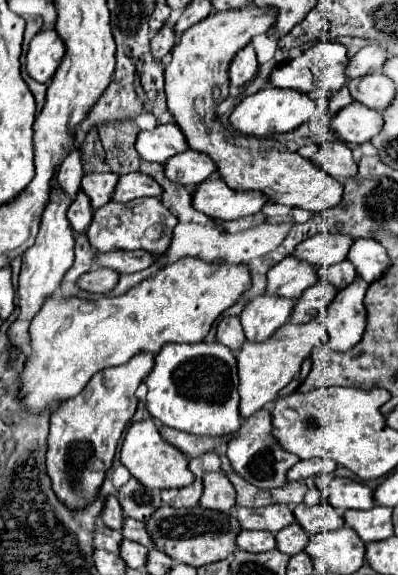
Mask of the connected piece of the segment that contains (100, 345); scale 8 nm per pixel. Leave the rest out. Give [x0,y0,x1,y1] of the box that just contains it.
[21,256,251,412]

